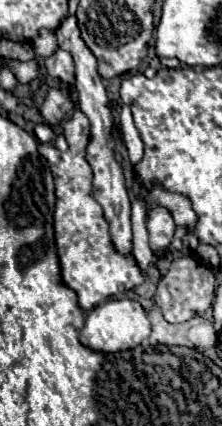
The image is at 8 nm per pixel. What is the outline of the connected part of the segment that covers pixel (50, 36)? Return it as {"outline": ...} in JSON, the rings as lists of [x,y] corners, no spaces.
{"outline":[[[40,29],[36,39],[30,41],[30,45],[34,47],[34,53],[40,55],[40,57],[48,57],[56,51],[56,35],[52,29]]]}

